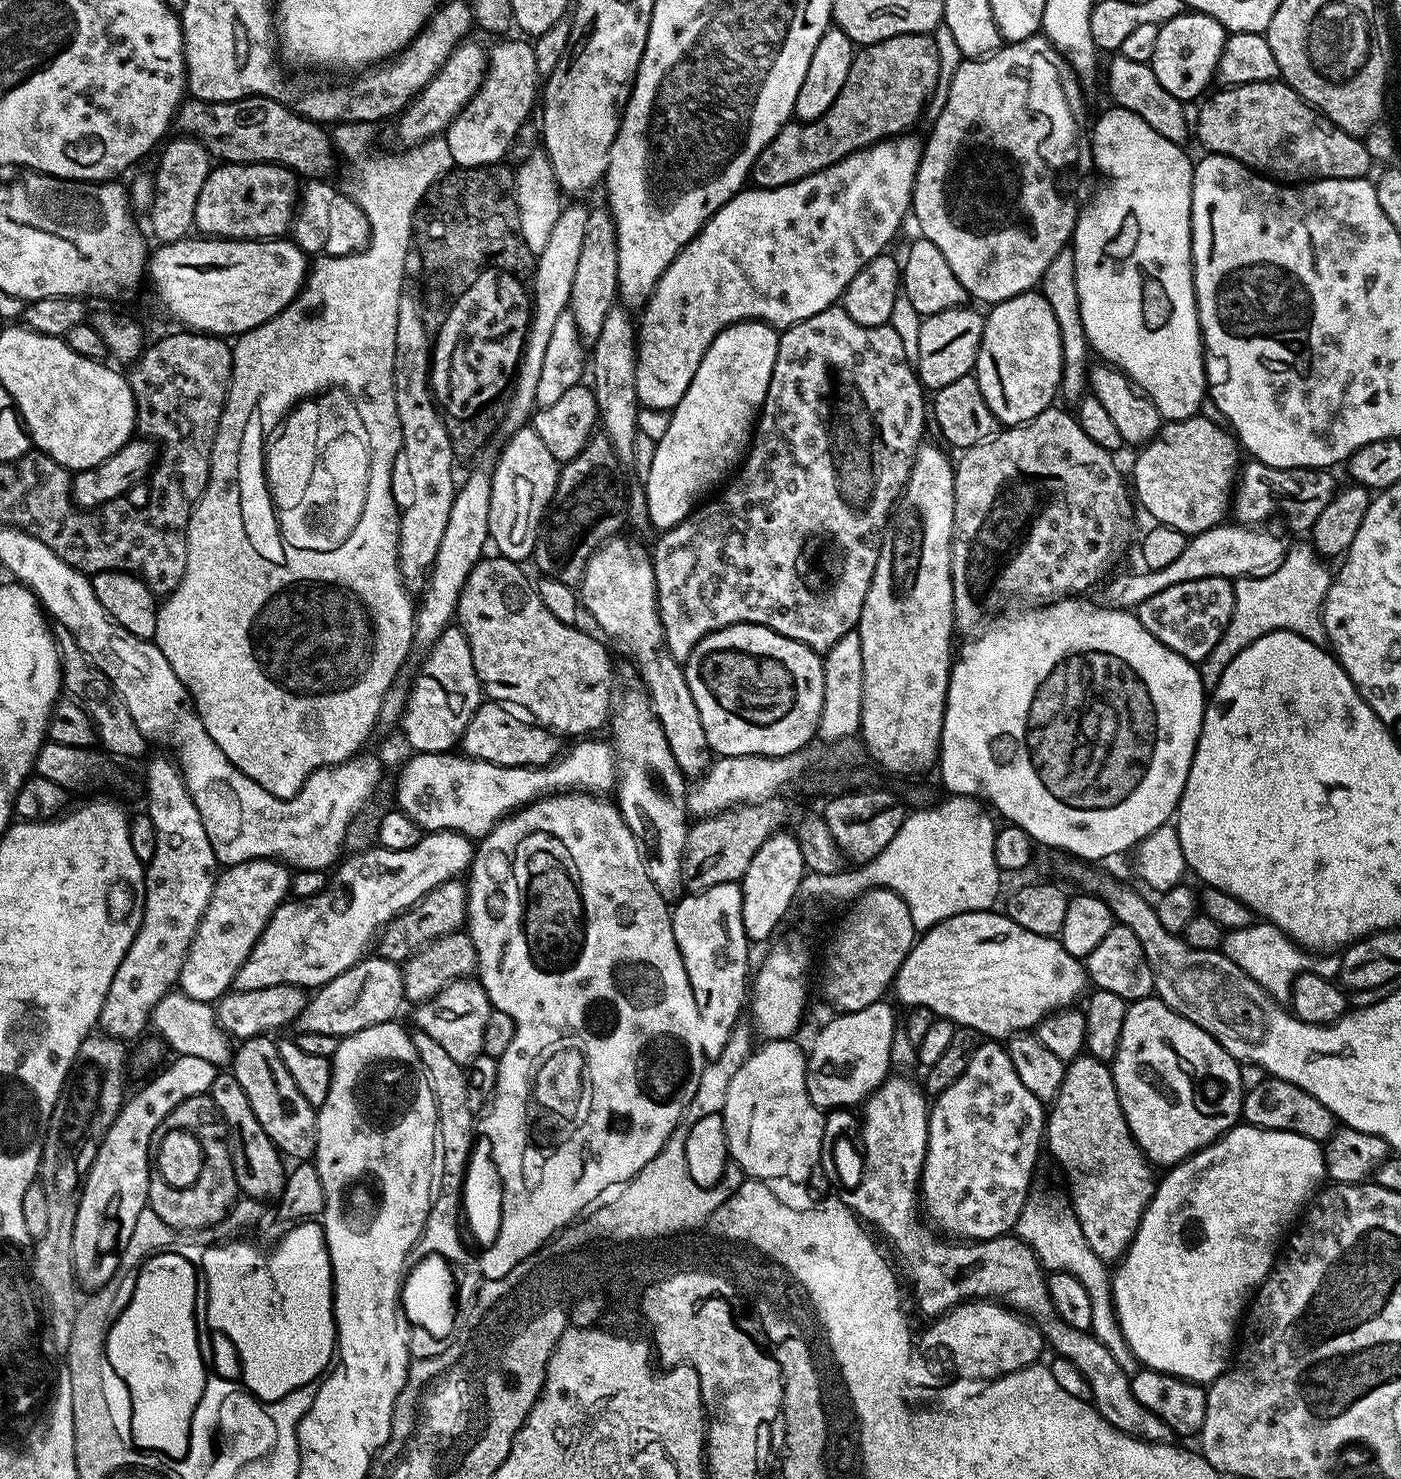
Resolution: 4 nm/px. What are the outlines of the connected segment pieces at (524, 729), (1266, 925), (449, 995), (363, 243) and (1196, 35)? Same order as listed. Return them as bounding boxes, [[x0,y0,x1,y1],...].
[[459,700,562,768],[1221,921,1340,1001],[413,978,492,1066],[292,178,372,256],[1150,10,1229,101]]

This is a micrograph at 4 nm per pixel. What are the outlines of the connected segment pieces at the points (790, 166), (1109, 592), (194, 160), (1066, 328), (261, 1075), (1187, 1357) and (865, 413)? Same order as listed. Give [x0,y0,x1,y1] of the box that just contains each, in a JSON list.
[[751,34,938,188],[1103,522,1286,610],[148,138,214,244],[1038,247,1090,401],[230,1034,317,1162],[1112,1123,1326,1386],[650,306,926,662]]

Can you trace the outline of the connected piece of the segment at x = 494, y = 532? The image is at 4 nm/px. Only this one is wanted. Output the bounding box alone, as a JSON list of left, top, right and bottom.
[489,426,561,562]

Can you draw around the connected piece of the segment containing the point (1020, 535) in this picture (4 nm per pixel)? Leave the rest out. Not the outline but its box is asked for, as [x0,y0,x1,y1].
[950,406,1133,632]

